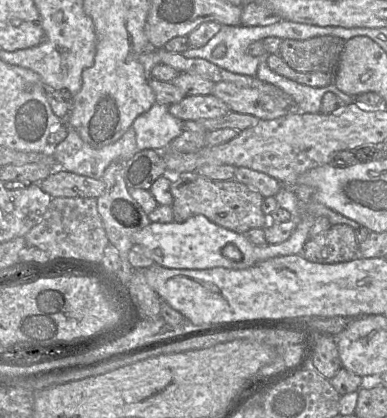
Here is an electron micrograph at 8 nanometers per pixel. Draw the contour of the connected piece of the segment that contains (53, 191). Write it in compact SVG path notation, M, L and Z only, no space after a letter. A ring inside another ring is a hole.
M63 169L54 170L39 183L39 186L52 198L98 198L105 191L103 180L71 173Z

